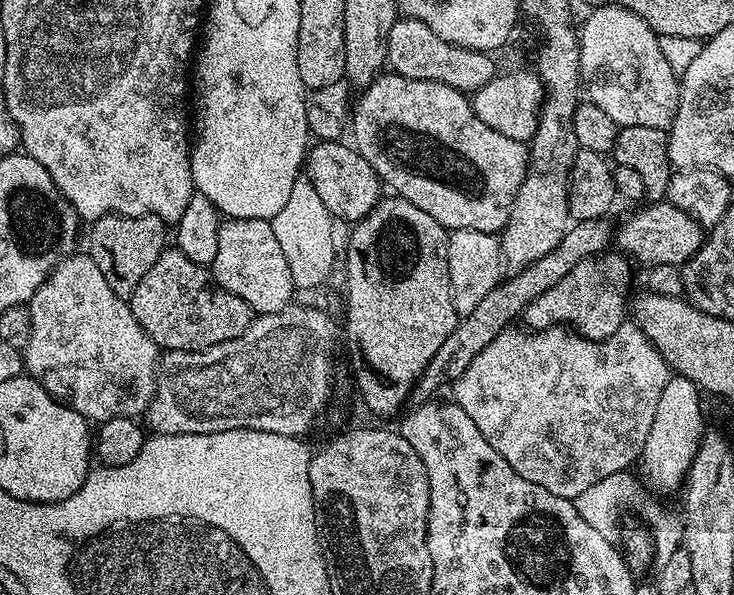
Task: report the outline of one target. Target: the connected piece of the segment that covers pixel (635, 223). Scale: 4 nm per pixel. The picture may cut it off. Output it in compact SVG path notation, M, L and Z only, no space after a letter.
M652 202L647 206L649 208L640 208L630 213L621 222L620 228L618 224L614 232L615 247L620 247L617 249L637 265L644 264L645 269L659 264L683 266L704 243L705 229L694 217L669 202Z

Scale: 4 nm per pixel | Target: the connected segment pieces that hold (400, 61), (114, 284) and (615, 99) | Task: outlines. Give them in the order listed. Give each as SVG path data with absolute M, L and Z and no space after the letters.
M397 18L394 26L390 26L387 67L400 76L426 82L442 82L454 90L471 94L497 76L498 67L492 60L495 59L489 53L466 50L438 38L438 34L434 34L434 30L430 30L430 26L421 20Z
M103 216L95 220L91 228L87 251L98 270L102 270L102 278L110 282L110 290L125 298L131 297L134 286L138 286L146 270L158 262L170 240L169 225L157 216Z
M618 2L596 8L578 28L580 46L580 82L587 99L599 106L620 128L630 126L654 126L669 129L680 101L678 74L662 55L660 42L654 29L646 26L638 14L626 10Z

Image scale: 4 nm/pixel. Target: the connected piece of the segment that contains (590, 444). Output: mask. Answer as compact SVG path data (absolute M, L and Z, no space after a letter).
M626 322L614 330L605 340L588 340L585 336L577 336L575 332L564 326L555 328L541 328L539 330L523 330L519 332L516 326L509 326L490 342L480 354L478 354L466 370L457 378L455 384L451 385L454 403L482 430L482 438L506 458L506 462L526 482L534 482L534 486L542 486L542 490L550 490L550 494L564 496L570 501L575 501L576 496L582 494L582 490L594 486L594 482L602 482L610 474L629 471L639 461L640 451L646 442L646 434L650 434L650 426L654 426L654 414L658 414L658 398L662 398L662 390L670 378L668 363L658 354L658 350L646 338L646 334L634 322Z

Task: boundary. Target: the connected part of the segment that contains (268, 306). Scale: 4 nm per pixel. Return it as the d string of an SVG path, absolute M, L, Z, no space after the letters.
M225 219L218 230L218 254L214 254L210 271L217 284L230 290L230 294L238 294L256 314L288 307L294 300L292 292L297 291L290 274L290 262L286 262L286 254L282 254L282 246L278 238L274 238L271 220Z

